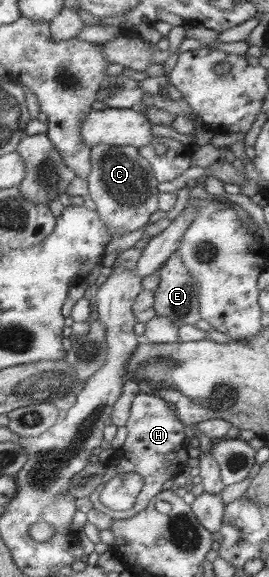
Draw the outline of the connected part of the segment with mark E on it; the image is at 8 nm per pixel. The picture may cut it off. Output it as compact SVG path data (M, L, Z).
M176 250L168 255L157 271L159 283L153 290L155 314L169 318L177 328L196 324L201 318L198 284Z

